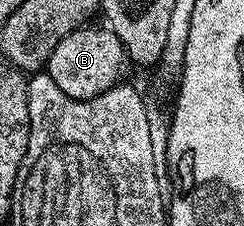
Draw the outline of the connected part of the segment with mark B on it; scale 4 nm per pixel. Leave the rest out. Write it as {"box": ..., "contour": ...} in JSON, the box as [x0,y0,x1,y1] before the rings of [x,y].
{"box":[44,27,128,101],"contour":[[[83,27],[74,29],[60,43],[56,43],[56,51],[48,59],[44,72],[72,99],[91,101],[104,91],[108,91],[113,85],[119,84],[126,73],[128,58],[126,49],[120,43],[120,39],[109,28],[90,29]]]}

